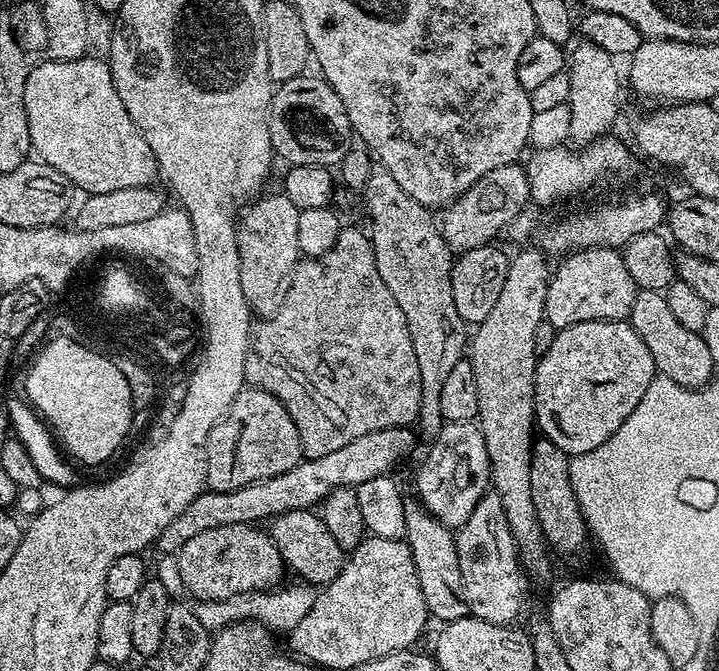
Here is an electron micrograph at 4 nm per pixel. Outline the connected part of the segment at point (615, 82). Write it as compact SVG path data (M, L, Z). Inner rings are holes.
M581 39L579 43L580 45L578 45L577 48L573 50L573 52L570 52L570 59L566 64L566 71L568 77L570 78L570 98L568 99L567 105L571 116L570 137L573 141L577 140L577 142L575 141L577 145L583 146L592 143L593 140L599 140L601 136L609 135L609 133L613 131L612 123L615 122L616 115L618 115L620 112L620 80L622 84L622 72L621 69L620 72L618 69L616 69L617 61L606 50L602 50L602 46L594 46L589 40L586 39Z

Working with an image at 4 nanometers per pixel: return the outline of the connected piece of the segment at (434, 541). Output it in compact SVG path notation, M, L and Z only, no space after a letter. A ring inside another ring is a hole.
M410 498L404 500L405 526L407 528L406 539L410 550L414 554L414 562L418 570L418 582L422 586L422 598L426 598L426 606L433 617L440 622L457 620L469 615L468 604L460 591L462 589L462 570L458 562L458 550L456 549L456 537L453 529L447 528L437 516L433 516L419 499Z

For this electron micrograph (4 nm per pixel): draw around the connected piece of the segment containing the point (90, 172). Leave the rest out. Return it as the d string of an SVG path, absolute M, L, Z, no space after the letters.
M83 55L78 60L51 60L45 64L38 65L26 78L26 90L24 91L24 105L26 106L26 122L30 122L30 142L32 151L43 163L54 166L67 178L69 185L78 187L84 191L84 194L110 194L110 190L130 190L131 188L146 188L153 183L152 179L157 179L158 169L156 159L146 146L146 138L138 130L138 126L126 114L126 106L122 106L122 98L118 98L118 90L114 86L112 69L103 60L96 60L94 57Z

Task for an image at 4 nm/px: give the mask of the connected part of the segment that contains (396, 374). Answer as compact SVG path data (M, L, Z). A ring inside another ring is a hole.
M341 227L337 240L325 253L315 258L301 259L297 263L290 273L290 279L287 281L286 291L283 296L284 301L282 299L279 301L278 310L267 317L261 323L264 325L261 328L259 325L251 337L250 347L246 354L246 370L244 371L244 379L251 387L270 386L268 384L270 382L270 366L272 366L272 372L276 374L274 378L282 380L282 376L280 376L280 366L282 366L286 372L296 376L296 380L300 382L302 390L304 388L310 390L312 396L322 406L328 406L330 410L342 412L346 416L344 438L349 442L344 442L344 446L349 445L354 439L360 438L364 434L370 434L371 431L378 431L388 427L412 426L417 423L420 414L420 399L422 398L422 382L418 378L418 358L414 358L414 342L410 342L410 330L406 326L406 314L402 314L402 309L398 307L398 302L394 302L394 294L390 294L390 290L386 290L386 282L382 282L382 274L378 274L372 242L367 231L359 232L356 228Z

